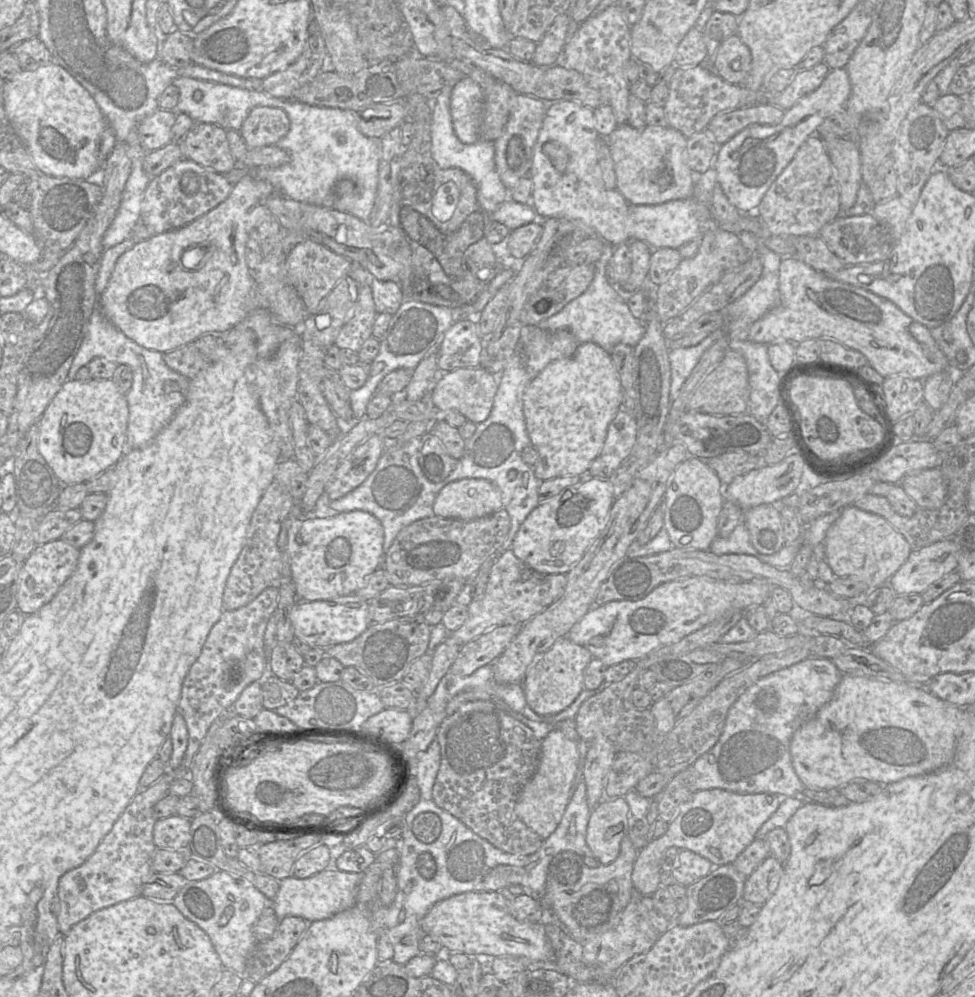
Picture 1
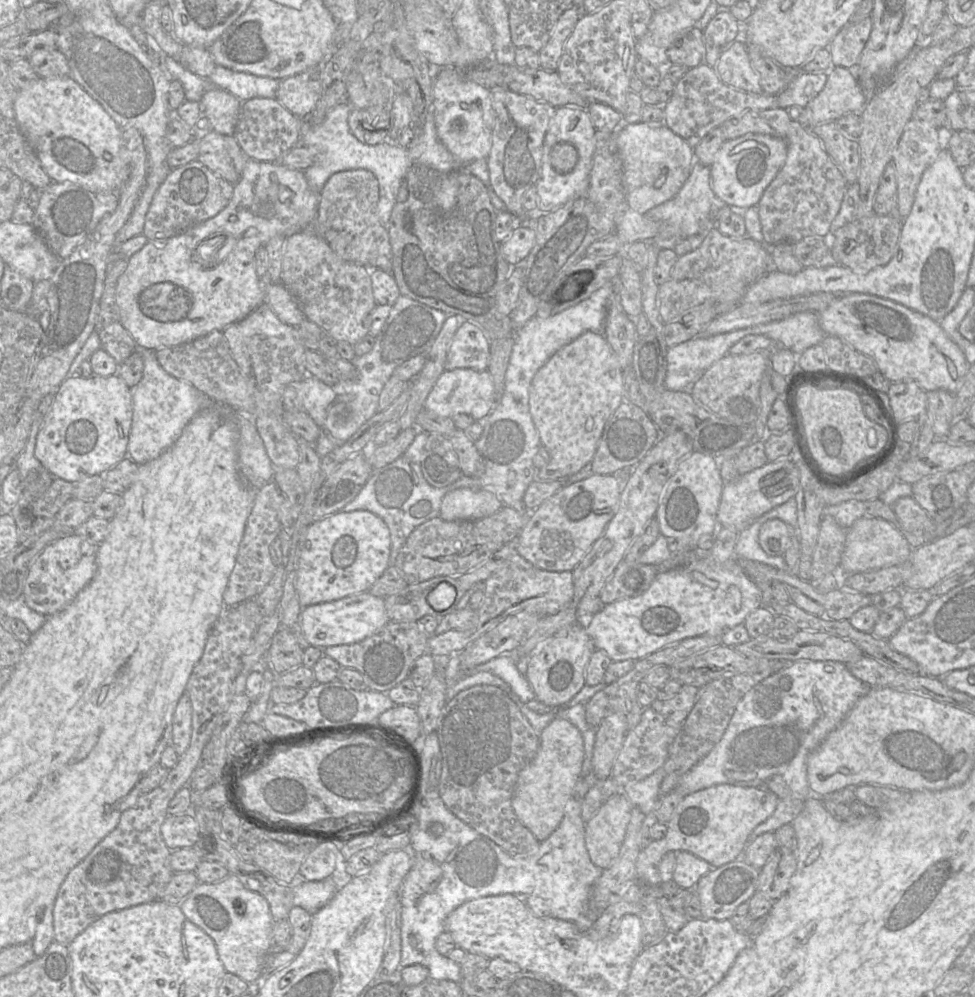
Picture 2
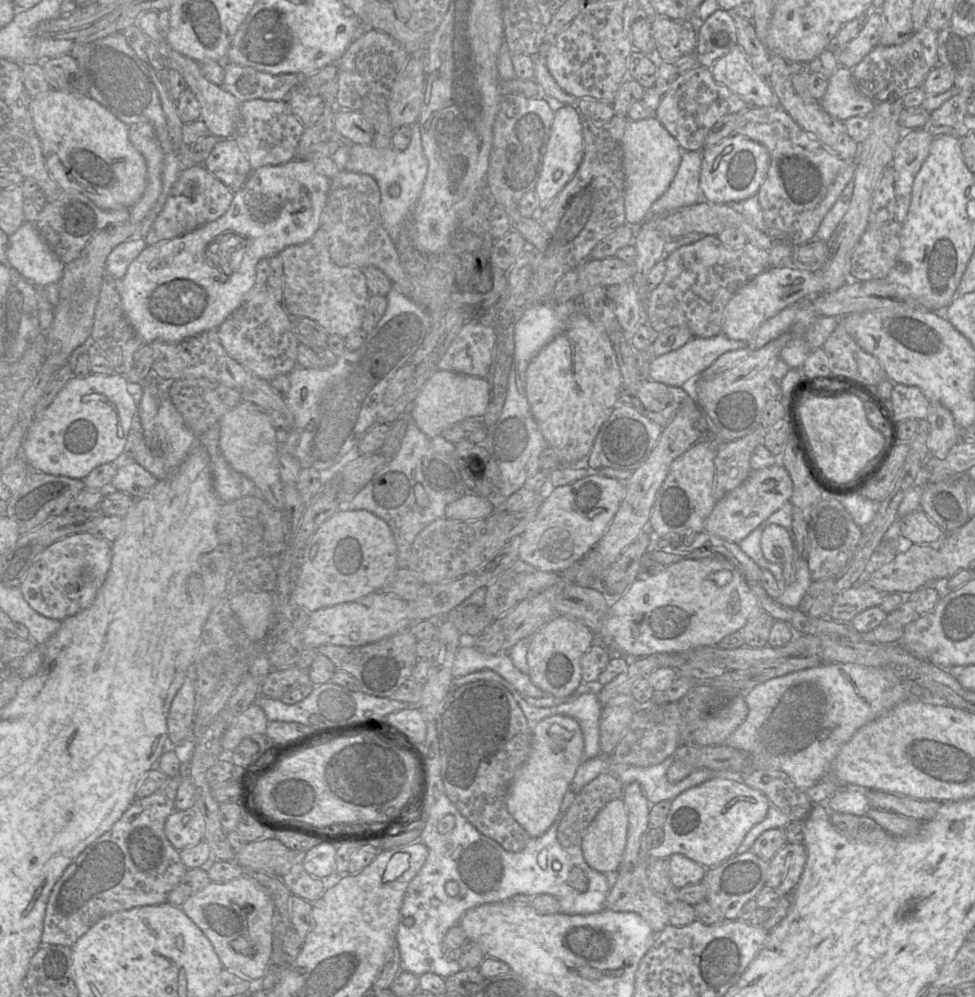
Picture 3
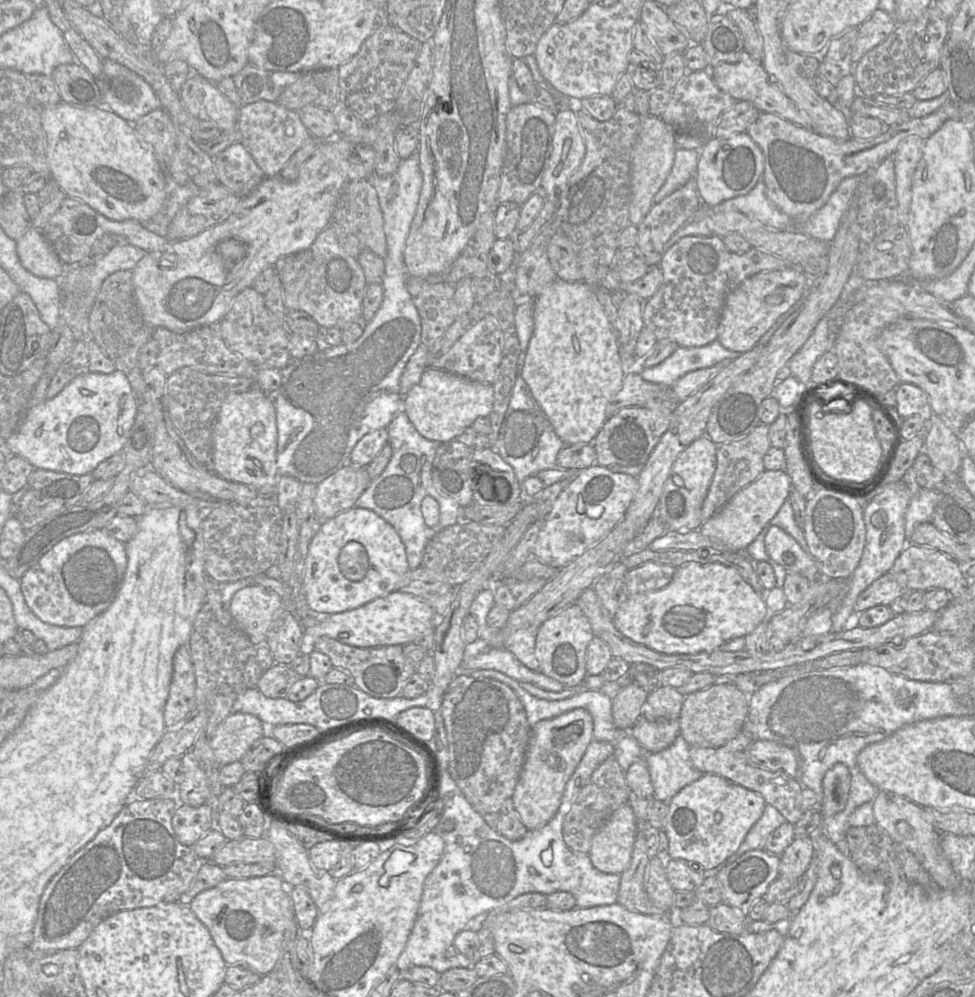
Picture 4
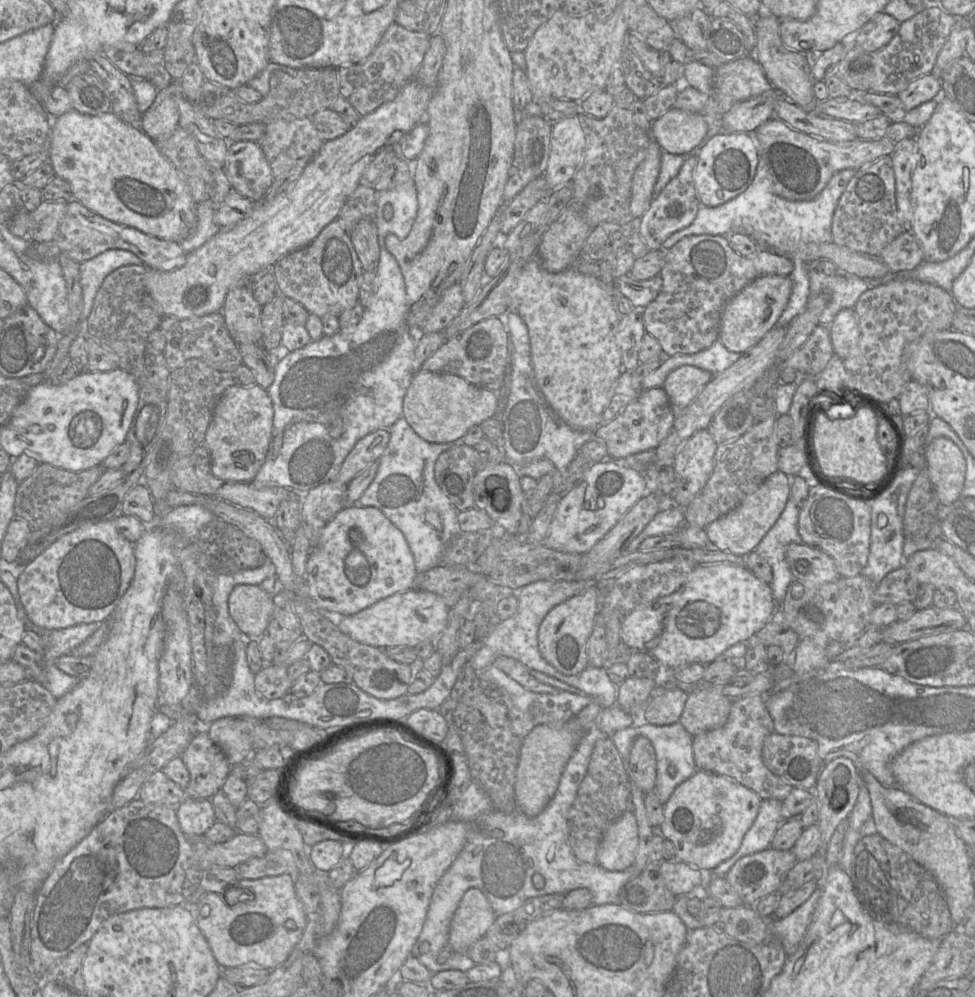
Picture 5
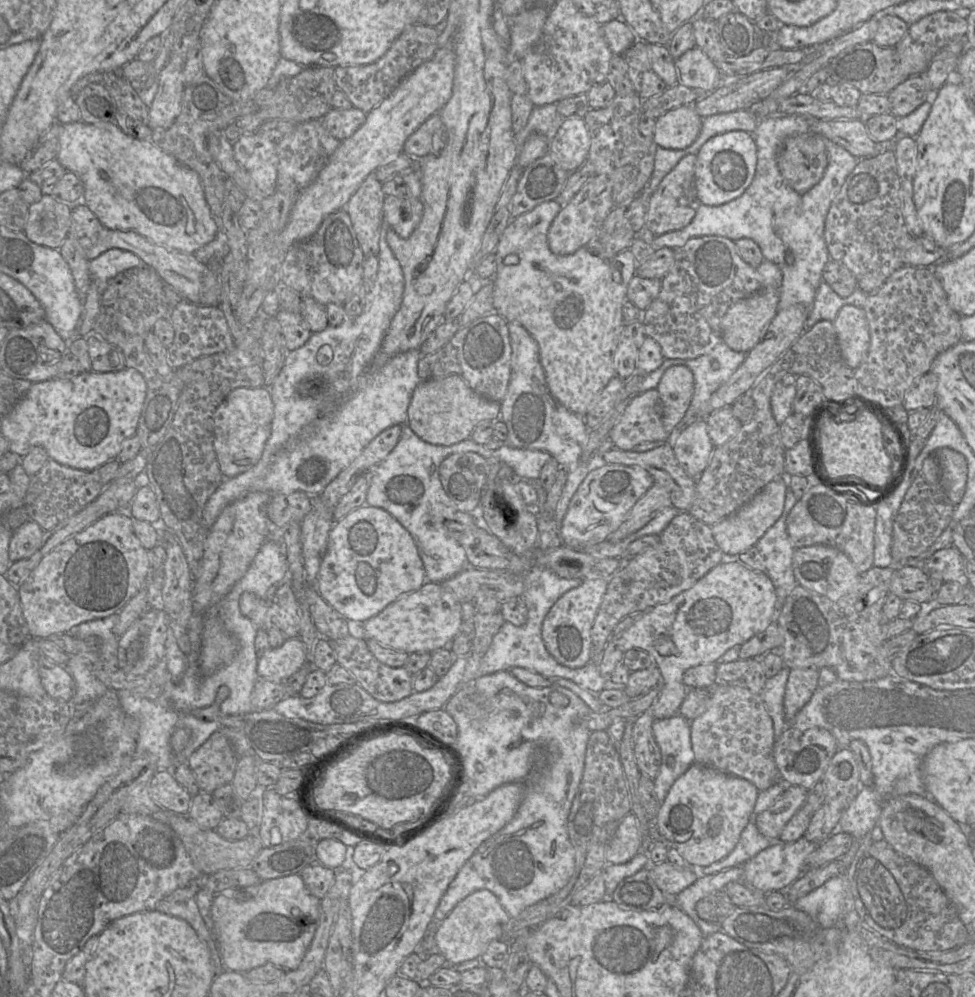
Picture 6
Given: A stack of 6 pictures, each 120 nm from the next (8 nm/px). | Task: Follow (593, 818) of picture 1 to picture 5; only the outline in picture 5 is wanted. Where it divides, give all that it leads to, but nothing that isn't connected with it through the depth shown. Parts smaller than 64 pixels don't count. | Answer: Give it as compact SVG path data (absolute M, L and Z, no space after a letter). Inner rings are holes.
M628 809L607 828L597 851L597 864L608 871L633 866L638 842L637 821Z

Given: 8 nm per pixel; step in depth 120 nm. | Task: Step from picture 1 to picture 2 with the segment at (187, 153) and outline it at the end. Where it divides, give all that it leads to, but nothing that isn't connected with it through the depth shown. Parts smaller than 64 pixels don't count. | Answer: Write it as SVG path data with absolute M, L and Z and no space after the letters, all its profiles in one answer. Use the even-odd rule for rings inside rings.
M210 129L203 135L197 135L195 139L199 142L197 160L219 177L236 184L248 157L234 135L223 135Z

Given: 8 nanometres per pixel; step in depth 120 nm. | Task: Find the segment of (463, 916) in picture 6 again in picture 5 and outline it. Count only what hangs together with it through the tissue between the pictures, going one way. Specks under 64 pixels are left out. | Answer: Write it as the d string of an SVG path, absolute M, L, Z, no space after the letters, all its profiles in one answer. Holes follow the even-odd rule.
M469 888L451 920L448 946L454 952L467 954L469 947L486 935L495 919L484 893L478 888Z

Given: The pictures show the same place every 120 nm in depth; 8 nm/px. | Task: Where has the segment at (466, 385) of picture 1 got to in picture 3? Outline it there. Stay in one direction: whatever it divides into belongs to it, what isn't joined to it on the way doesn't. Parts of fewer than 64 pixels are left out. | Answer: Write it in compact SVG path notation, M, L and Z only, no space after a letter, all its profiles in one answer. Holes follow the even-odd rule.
M436 370L413 400L406 415L429 439L432 439L441 436L449 426L460 424L467 418L483 418L488 404L489 384L486 378Z

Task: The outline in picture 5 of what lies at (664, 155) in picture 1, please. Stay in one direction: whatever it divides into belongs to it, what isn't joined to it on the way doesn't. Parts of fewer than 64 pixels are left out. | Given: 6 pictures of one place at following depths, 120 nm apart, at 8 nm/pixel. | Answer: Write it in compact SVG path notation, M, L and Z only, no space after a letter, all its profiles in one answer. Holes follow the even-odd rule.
M651 140L645 159L638 165L632 179L630 213L641 218L653 200L653 188L660 173L662 149Z

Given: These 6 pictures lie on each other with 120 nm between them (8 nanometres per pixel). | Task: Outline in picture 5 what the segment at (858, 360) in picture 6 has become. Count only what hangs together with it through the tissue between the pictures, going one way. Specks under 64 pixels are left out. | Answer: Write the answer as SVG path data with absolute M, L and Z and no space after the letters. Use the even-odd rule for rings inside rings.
M854 308L838 312L829 325L829 330L833 351L844 360L857 346L860 338L858 316Z

